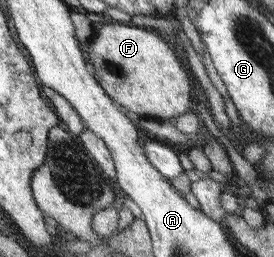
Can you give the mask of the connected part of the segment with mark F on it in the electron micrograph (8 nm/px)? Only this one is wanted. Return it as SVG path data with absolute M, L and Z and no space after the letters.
M110 23L98 30L89 57L108 94L141 118L173 121L190 110L192 86L188 74L180 66L174 50L160 36L133 24Z

